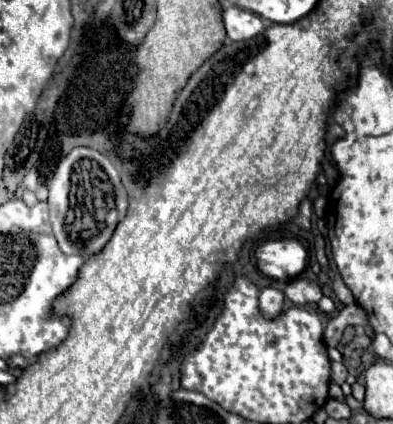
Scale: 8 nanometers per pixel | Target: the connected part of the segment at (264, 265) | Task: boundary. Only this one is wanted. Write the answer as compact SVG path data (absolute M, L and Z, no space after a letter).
M295 237L267 239L255 249L257 267L271 279L293 279L297 277L307 263L307 249Z

